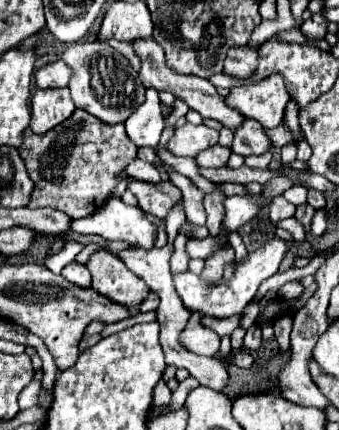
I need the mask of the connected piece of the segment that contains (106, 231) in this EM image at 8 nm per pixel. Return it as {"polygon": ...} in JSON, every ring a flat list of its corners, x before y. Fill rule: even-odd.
{"polygon":[[110,198,96,214,72,220,72,232,96,234,106,240,126,240,140,248,152,248,156,226,148,222,140,208,124,204,120,198]]}

